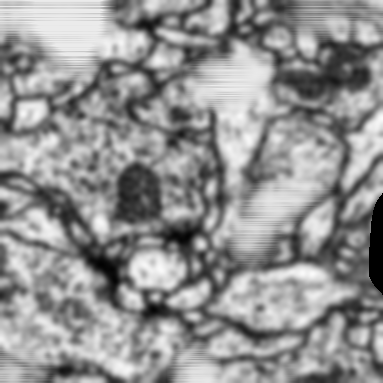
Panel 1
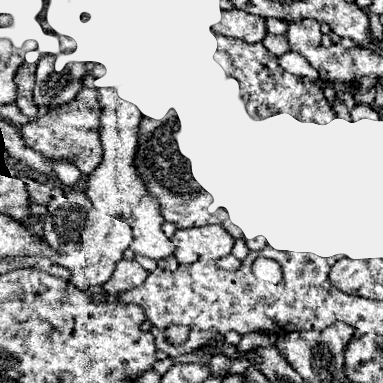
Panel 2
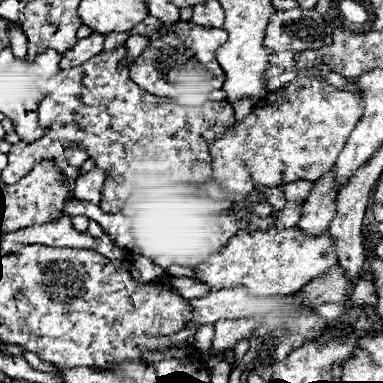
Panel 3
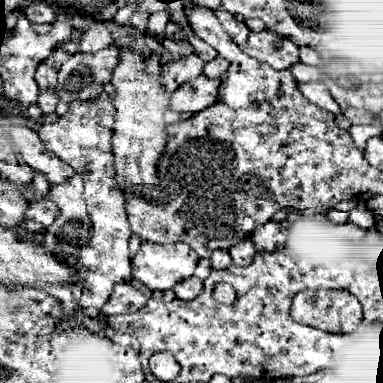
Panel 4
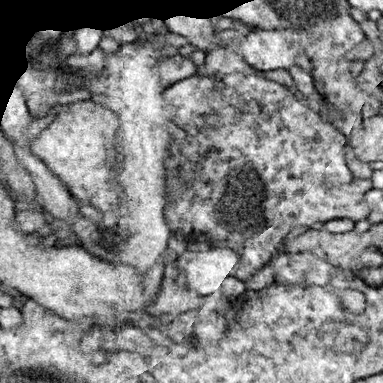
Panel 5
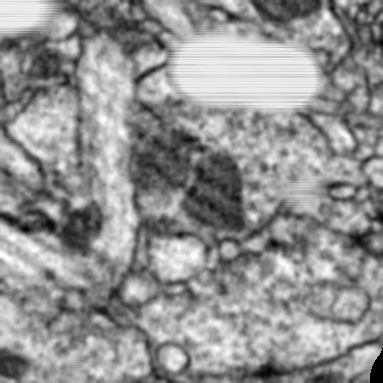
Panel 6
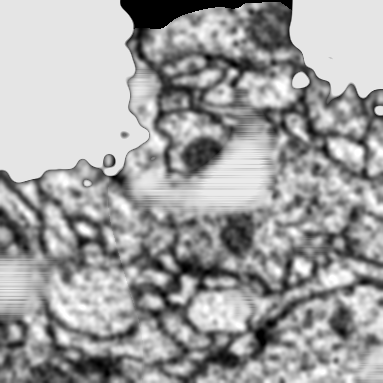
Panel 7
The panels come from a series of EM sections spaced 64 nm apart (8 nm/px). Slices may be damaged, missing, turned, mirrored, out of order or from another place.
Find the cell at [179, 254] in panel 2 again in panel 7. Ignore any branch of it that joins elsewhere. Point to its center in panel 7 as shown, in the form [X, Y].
[242, 345]

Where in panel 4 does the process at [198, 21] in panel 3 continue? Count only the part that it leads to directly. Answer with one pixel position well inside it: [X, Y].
[176, 72]

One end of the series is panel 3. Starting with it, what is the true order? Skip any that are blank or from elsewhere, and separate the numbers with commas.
3, 7, 1, 5, 6, 4, 2

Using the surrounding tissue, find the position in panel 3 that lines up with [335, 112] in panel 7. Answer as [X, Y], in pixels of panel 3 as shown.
[53, 33]

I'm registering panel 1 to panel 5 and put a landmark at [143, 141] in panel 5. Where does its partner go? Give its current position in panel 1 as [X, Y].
[244, 145]

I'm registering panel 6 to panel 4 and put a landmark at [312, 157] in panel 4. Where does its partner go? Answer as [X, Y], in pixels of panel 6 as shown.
[276, 146]

